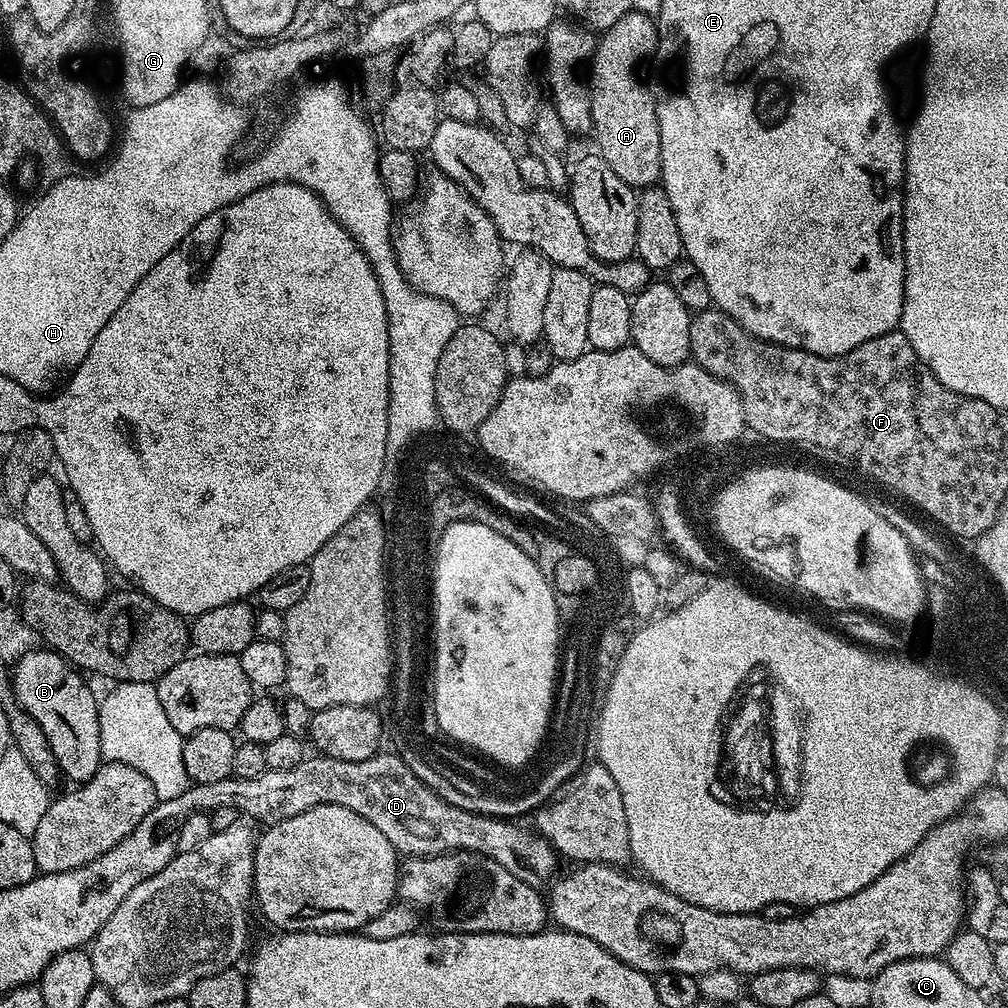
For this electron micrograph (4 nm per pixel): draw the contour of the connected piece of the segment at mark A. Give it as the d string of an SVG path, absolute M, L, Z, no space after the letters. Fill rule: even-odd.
M631 11L627 12L614 26L603 29L596 42L596 53L590 61L590 75L587 77L588 90L591 92L590 114L592 115L592 132L596 136L599 156L604 159L631 188L643 190L653 187L660 179L660 135L658 134L658 114L656 97L653 89L644 85L644 63L655 57L658 52L660 33L658 24L651 15Z

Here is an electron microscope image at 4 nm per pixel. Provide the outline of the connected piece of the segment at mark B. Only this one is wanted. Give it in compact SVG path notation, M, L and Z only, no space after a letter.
M44 646L22 653L10 669L17 702L46 734L61 773L65 777L68 775L76 786L94 778L103 754L99 741L100 705L98 696L92 693L91 686L83 680L85 677L60 653Z

